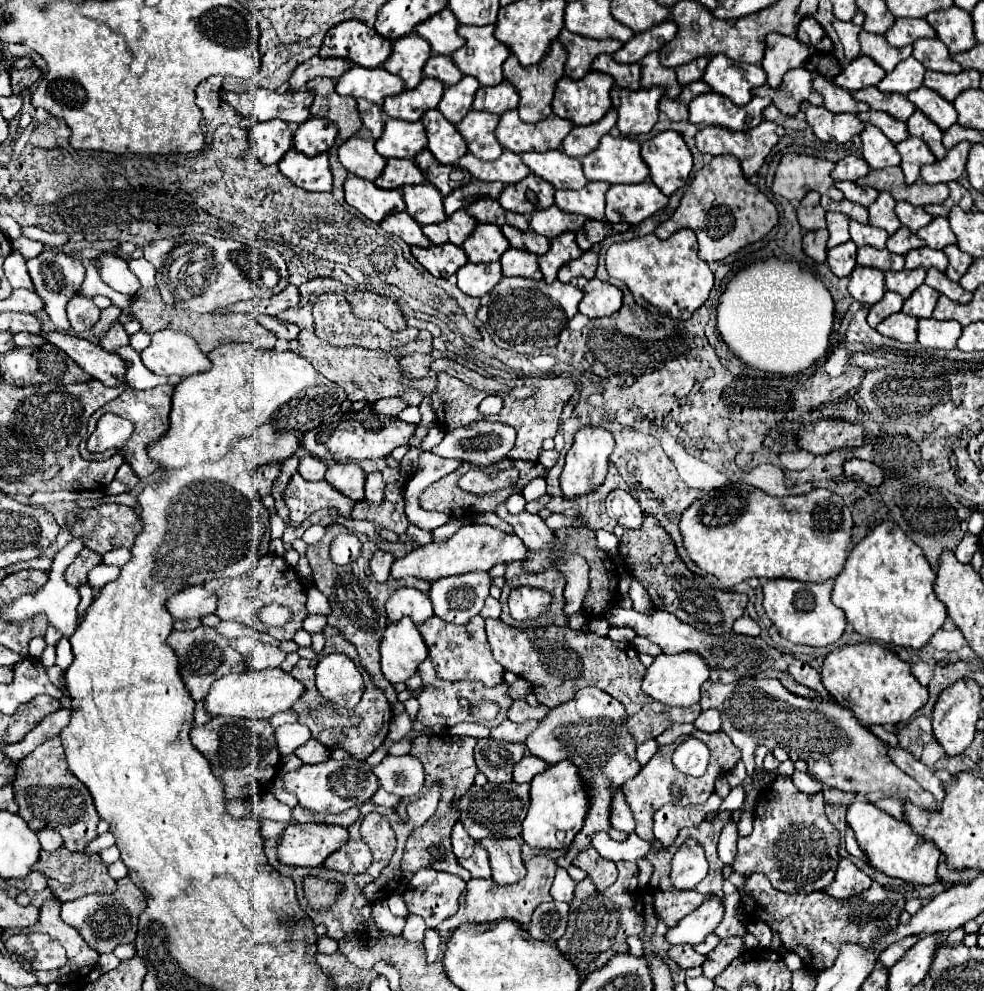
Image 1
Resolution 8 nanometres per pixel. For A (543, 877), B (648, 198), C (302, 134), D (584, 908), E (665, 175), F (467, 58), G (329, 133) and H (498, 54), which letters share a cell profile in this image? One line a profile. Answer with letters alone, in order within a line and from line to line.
A
B
C G
D
E
F H

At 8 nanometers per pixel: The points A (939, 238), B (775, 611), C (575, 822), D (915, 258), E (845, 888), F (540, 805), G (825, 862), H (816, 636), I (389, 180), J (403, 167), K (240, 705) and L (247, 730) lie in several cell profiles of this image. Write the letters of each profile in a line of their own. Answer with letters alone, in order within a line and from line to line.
A
B H
C F
D
E
G
I J
K
L

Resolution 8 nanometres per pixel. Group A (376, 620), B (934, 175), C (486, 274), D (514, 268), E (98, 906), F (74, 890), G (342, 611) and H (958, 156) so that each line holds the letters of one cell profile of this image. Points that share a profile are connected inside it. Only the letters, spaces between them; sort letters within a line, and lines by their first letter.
A G
B H
C
D
E
F

